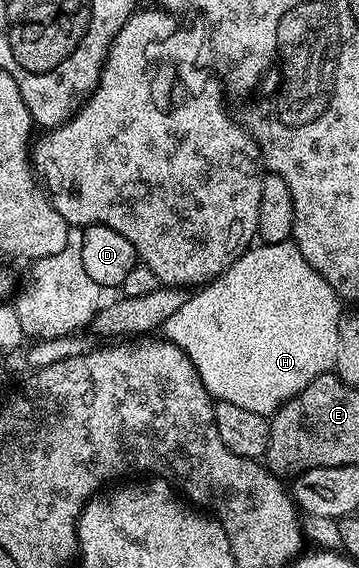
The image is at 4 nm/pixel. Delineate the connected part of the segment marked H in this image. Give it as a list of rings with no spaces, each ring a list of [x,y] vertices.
[[[292,241],[288,243],[261,243],[242,251],[240,257],[232,265],[225,268],[223,274],[204,284],[200,289],[194,290],[190,294],[189,300],[172,317],[167,317],[163,335],[168,342],[183,349],[183,353],[189,358],[191,365],[195,365],[201,378],[201,384],[209,390],[214,400],[239,405],[243,409],[248,409],[250,413],[259,413],[269,417],[291,397],[298,395],[304,387],[311,385],[311,381],[315,381],[315,377],[328,375],[334,370],[336,353],[339,348],[339,324],[343,316],[341,307],[343,308],[343,301],[337,296],[335,289],[331,289],[331,285],[327,285],[327,281],[323,281],[323,277],[319,277],[319,273],[315,273],[315,269],[311,269],[311,265],[305,260],[303,253],[299,253],[296,243]]]

